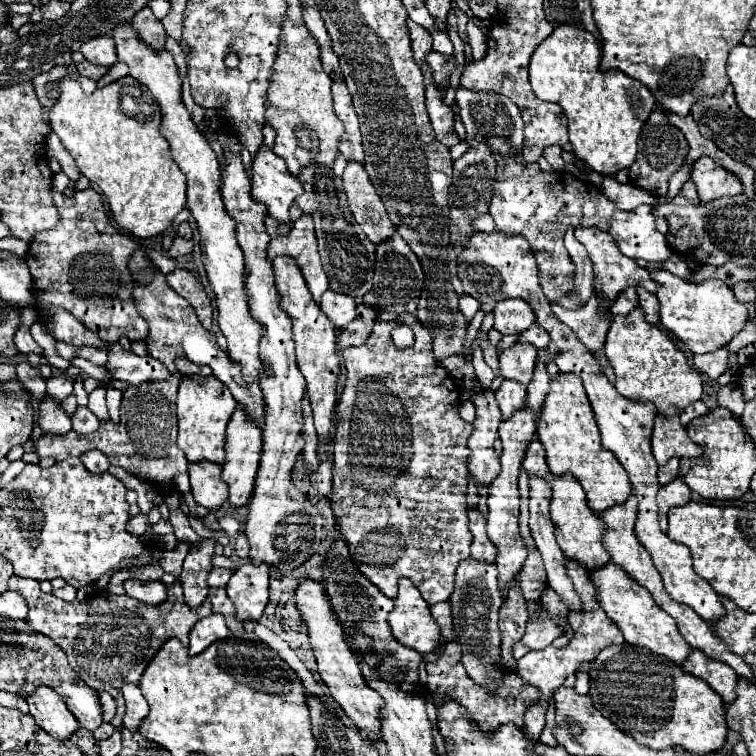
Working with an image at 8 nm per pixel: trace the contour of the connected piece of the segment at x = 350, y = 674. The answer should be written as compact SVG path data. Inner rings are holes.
M306 578L306 580L298 582L298 586L294 590L294 596L296 596L296 606L300 610L302 622L308 628L308 636L310 636L310 644L312 644L312 650L314 650L314 656L316 656L316 662L318 662L320 678L330 688L332 698L342 706L346 716L354 720L354 724L364 732L364 736L370 742L376 742L380 738L378 712L380 712L384 700L378 692L374 692L366 684L366 680L360 672L360 664L358 664L358 660L354 660L354 654L348 646L348 638L344 634L344 628L340 626L340 622L336 620L336 616L332 612L332 606L326 598L324 586L318 580Z

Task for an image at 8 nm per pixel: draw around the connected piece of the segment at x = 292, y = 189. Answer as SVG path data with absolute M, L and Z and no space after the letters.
M262 146L252 164L252 196L268 206L268 214L278 222L290 222L288 210L298 196L302 196L302 184L294 178L284 160L270 148Z

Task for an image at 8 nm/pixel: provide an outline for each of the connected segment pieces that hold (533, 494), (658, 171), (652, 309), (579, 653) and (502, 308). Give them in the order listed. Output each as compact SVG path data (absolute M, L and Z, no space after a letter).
M530 476L530 498L550 498L550 482Z
M654 110L650 118L646 120L640 138L638 138L638 156L636 162L630 166L630 182L638 188L648 190L654 196L664 196L668 190L668 178L682 166L684 156L688 154L688 142L684 134L668 122L668 118L662 118L662 110Z
M638 286L638 288L636 288L636 292L638 292L640 308L646 312L646 320L648 320L648 322L652 322L652 324L656 324L656 322L658 322L658 316L654 316L654 314L660 310L660 304L658 304L656 296L654 296L654 294L650 294L650 292L646 292L642 286Z
M566 560L566 570L570 572L570 578L574 580L574 590L582 596L582 608L586 608L586 612L568 612L568 622L574 624L574 636L570 638L570 642L564 648L548 646L548 648L538 650L538 652L528 652L526 656L522 656L518 660L518 666L516 666L516 672L524 678L524 682L528 682L532 686L538 686L540 692L542 692L540 702L536 706L530 706L528 712L526 712L524 732L530 736L530 740L538 740L540 738L542 728L544 728L546 702L552 696L552 692L564 684L566 676L574 674L580 664L592 662L606 646L624 642L624 636L622 636L620 628L602 610L602 604L598 600L598 590L594 588L594 582L588 578L586 568L582 568L580 564L574 564L572 560Z
M508 298L494 308L494 330L500 334L520 334L534 324L536 316L532 308L520 298Z

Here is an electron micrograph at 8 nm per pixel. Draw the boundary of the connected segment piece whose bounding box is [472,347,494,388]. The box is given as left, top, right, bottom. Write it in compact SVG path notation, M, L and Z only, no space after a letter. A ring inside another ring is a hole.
M476 347L473 351L472 365L481 384L486 388L490 388L494 379L494 373L484 361L483 353L480 347Z

